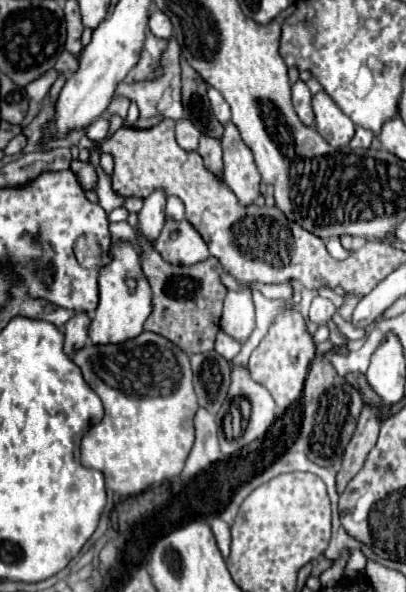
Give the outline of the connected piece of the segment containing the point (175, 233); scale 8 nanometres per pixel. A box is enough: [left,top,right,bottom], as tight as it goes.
[155,220,209,266]

